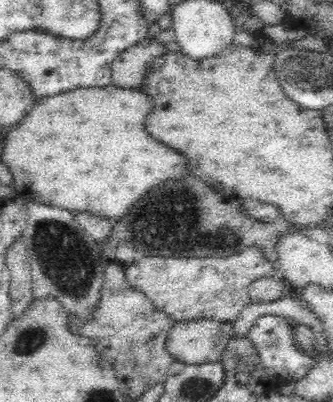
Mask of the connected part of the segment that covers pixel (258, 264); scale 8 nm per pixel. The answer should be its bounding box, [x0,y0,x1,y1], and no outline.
[123,247,281,322]

